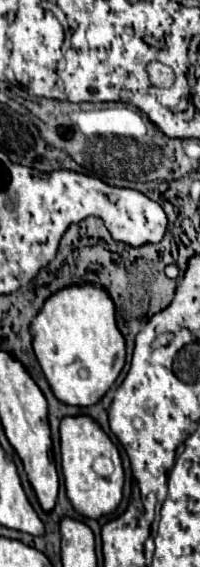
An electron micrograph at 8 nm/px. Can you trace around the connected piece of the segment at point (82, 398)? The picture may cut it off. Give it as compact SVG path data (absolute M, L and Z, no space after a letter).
M67 287L51 295L33 319L33 349L53 395L73 407L91 407L111 389L125 365L125 339L115 323L115 305L101 287Z

